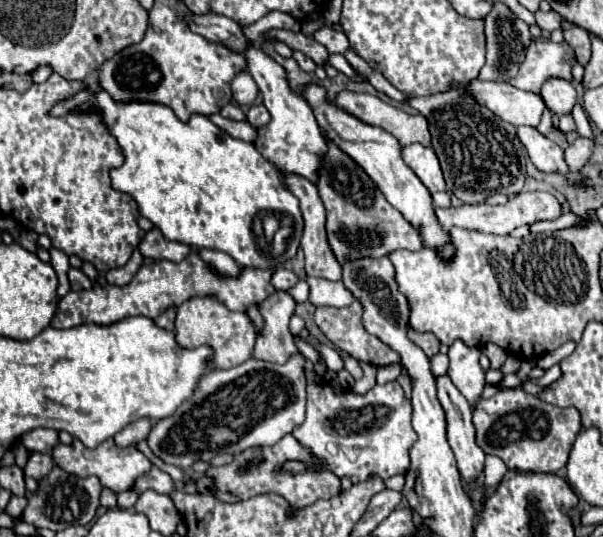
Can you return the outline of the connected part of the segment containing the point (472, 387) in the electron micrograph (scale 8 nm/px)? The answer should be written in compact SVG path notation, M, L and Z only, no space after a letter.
M455 341L449 347L449 377L453 385L463 393L469 401L471 409L481 401L481 393L485 389L485 371L479 365L479 355L475 347L467 347L461 341Z

